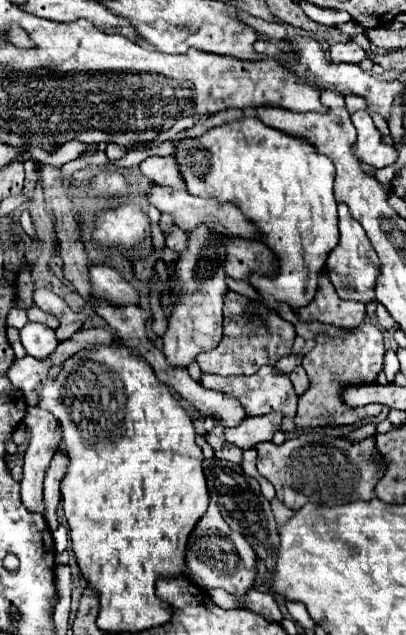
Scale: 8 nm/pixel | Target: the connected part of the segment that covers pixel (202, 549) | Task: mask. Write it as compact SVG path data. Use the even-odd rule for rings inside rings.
M211 502L209 510L205 512L205 516L199 520L199 524L189 536L187 568L193 574L195 582L207 588L223 588L235 598L243 598L255 584L257 554L251 548L251 544L247 544L247 540L241 536L241 532L235 532L227 526L215 502Z

